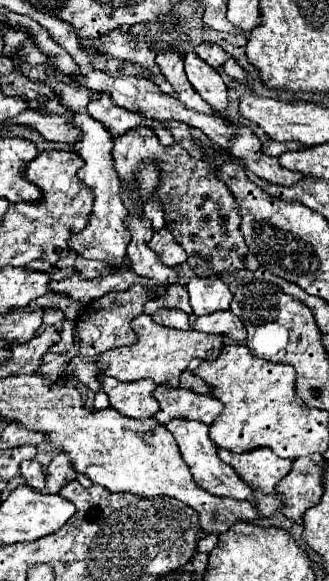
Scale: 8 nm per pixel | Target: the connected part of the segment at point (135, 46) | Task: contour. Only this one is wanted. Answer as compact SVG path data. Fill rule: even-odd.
M113 30L105 36L101 36L99 40L80 39L79 43L83 48L99 48L101 52L105 52L113 58L121 58L127 62L139 62L141 66L145 66L145 70L149 70L153 74L155 84L161 84L165 80L155 62L155 52L151 50L149 42L145 42L145 40L131 40L127 34Z

